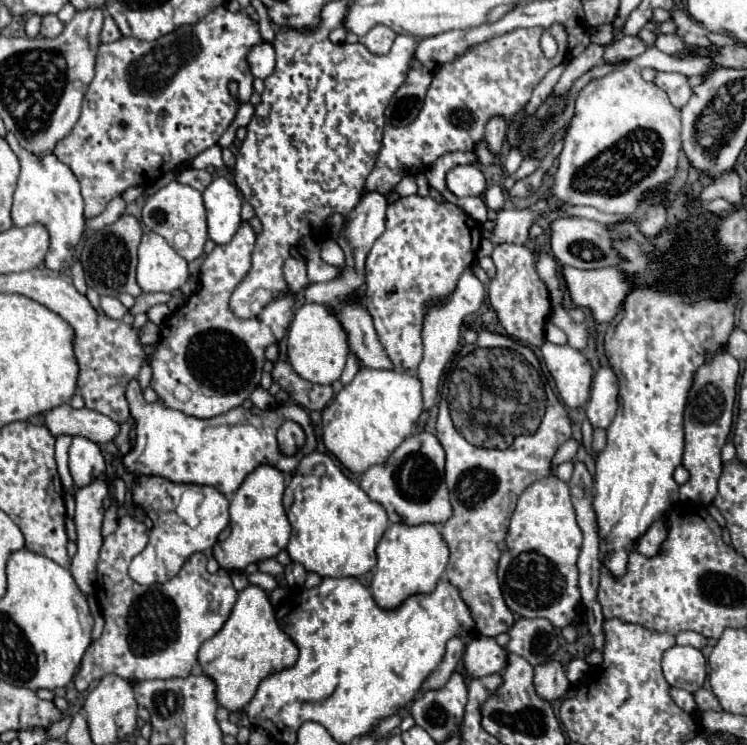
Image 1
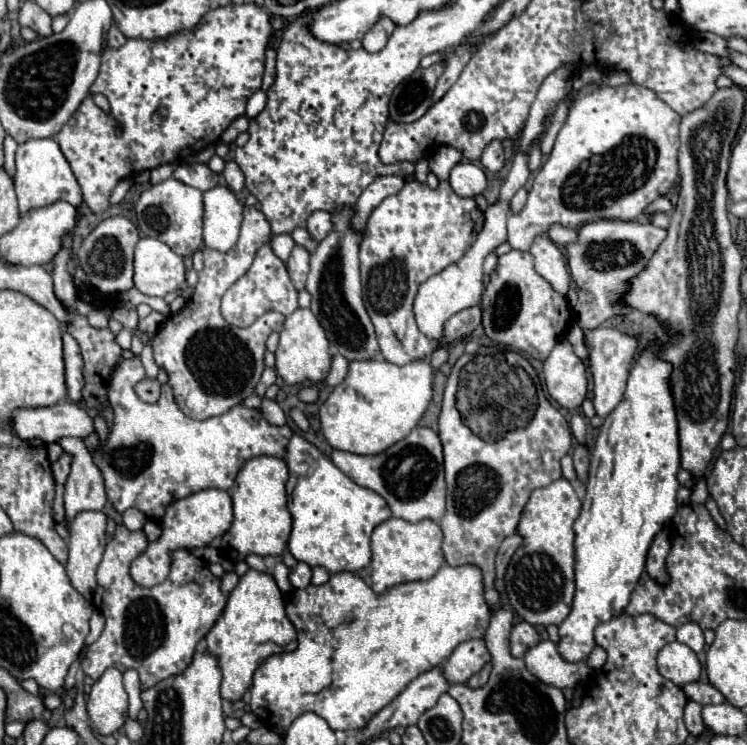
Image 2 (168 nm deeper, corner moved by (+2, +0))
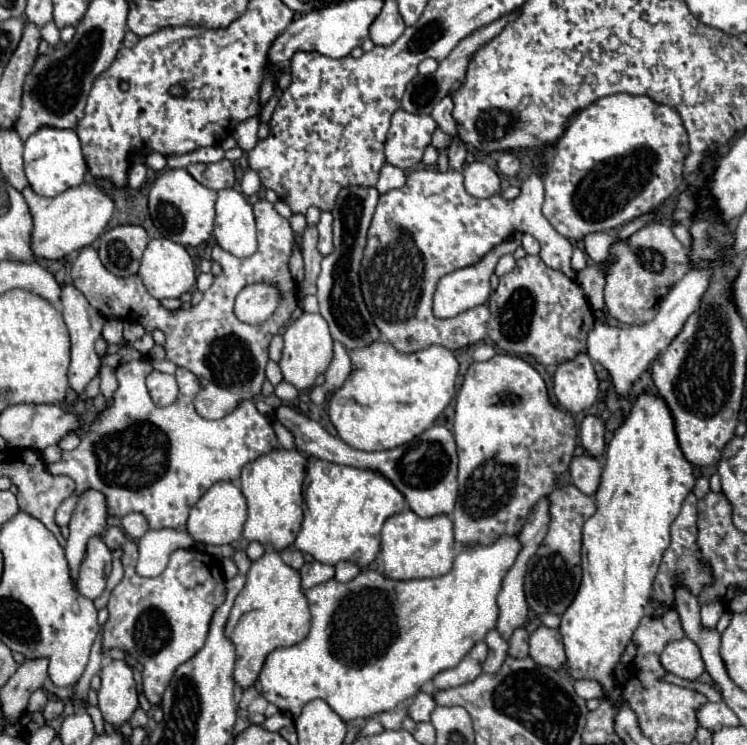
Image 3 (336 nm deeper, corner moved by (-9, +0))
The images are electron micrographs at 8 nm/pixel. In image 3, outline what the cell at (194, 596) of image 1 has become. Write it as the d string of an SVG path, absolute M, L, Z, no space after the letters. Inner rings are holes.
M109 526L103 540L111 552L123 550L121 564L125 568L123 580L113 588L107 602L109 618L103 626L103 648L119 648L143 664L143 694L157 706L177 666L203 648L213 612L225 600L225 578L219 562L199 550L175 550L163 574L143 578L135 572L137 544L121 528Z

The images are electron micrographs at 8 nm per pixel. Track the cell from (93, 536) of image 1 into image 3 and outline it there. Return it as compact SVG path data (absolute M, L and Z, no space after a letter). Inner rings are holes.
M101 536L89 540L87 556L81 564L77 578L77 592L89 600L103 594L105 582L111 574L111 550L103 544Z

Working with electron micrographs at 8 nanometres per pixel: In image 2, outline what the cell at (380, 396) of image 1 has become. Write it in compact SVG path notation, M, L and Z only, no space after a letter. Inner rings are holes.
M386 360L350 362L350 370L328 400L320 406L322 434L334 450L344 450L360 456L384 452L410 434L418 424L432 398L434 368L428 360L414 360L406 366L396 366Z

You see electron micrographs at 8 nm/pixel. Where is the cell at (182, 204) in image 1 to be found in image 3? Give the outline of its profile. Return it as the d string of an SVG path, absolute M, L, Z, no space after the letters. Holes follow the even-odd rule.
M185 168L165 170L157 176L149 190L149 210L157 230L181 244L181 246L199 246L211 238L215 221L215 200L217 192L199 184Z

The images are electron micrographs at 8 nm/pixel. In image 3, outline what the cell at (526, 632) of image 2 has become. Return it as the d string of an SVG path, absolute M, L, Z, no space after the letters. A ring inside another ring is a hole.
M517 628L517 630L511 634L511 638L509 638L509 652L507 652L507 654L513 656L513 658L525 658L527 652L529 652L527 638L529 638L527 630L525 630L525 628Z

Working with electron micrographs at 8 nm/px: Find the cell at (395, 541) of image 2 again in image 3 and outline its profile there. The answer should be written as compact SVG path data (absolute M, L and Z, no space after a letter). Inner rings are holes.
M413 510L389 516L381 530L381 558L385 576L395 580L409 578L437 578L451 570L455 558L453 522L447 514L433 518L419 518Z

